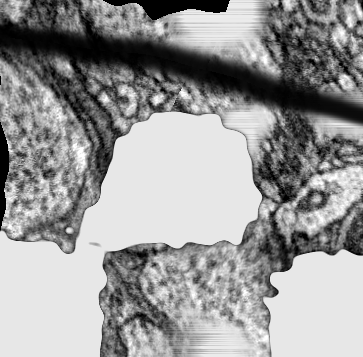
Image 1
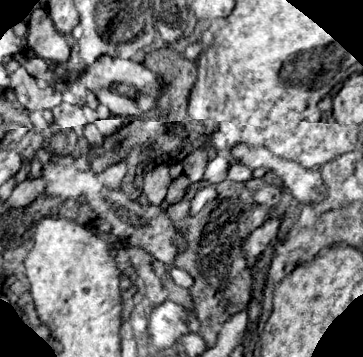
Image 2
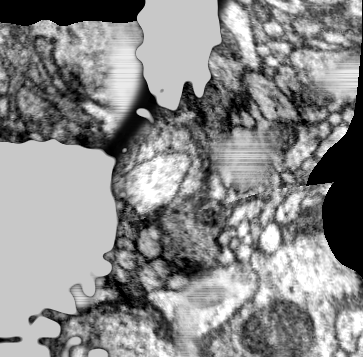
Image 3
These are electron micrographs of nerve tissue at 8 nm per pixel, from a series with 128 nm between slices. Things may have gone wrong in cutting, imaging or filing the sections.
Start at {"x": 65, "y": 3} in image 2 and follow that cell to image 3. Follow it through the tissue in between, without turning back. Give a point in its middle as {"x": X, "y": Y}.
{"x": 350, "y": 323}

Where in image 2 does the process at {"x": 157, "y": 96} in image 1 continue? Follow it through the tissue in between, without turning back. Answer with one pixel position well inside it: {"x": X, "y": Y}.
{"x": 182, "y": 277}

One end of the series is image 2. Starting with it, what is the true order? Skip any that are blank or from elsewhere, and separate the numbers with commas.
2, 1, 3

